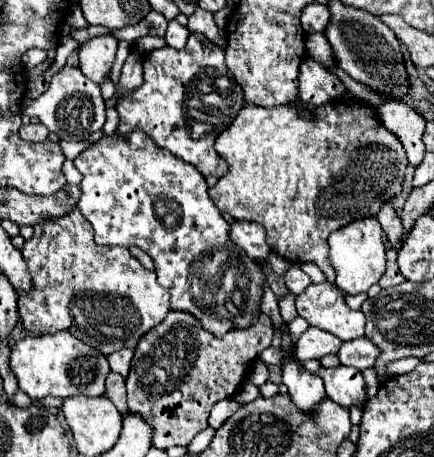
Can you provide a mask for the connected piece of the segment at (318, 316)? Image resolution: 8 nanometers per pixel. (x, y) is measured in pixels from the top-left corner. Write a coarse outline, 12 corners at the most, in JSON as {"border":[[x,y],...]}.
{"border":[[330,282],[310,284],[296,310],[340,340],[364,336],[364,314]]}

